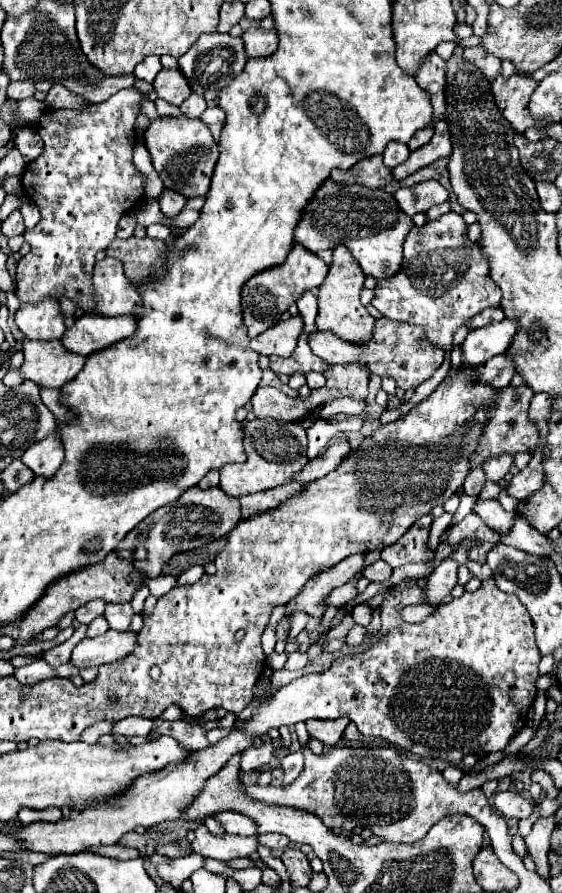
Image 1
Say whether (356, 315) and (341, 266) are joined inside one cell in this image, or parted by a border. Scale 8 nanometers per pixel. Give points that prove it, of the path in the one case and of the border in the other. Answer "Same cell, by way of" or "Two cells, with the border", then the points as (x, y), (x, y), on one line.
Same cell, by way of (354, 315)

